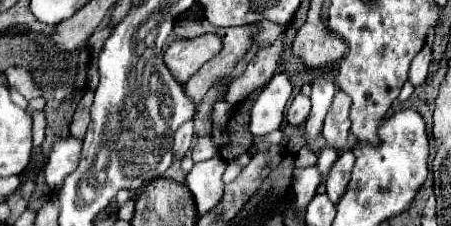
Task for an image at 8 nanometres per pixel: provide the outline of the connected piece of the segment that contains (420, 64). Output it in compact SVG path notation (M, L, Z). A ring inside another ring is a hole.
M426 44L422 48L422 52L412 60L410 64L410 72L408 72L408 82L412 82L412 86L420 86L426 76L428 76L428 64L432 60L432 54L430 54L430 46Z

